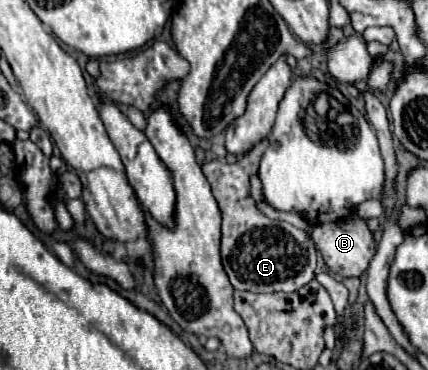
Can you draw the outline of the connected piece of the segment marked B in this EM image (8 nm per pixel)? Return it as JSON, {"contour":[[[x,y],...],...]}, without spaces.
{"contour":[[[355,213],[347,219],[341,219],[339,223],[331,225],[315,225],[311,231],[311,239],[315,247],[321,251],[325,265],[335,271],[339,277],[361,277],[365,269],[369,267],[371,257],[375,255],[375,245],[373,245],[373,235],[369,233],[367,223],[357,217]]]}

